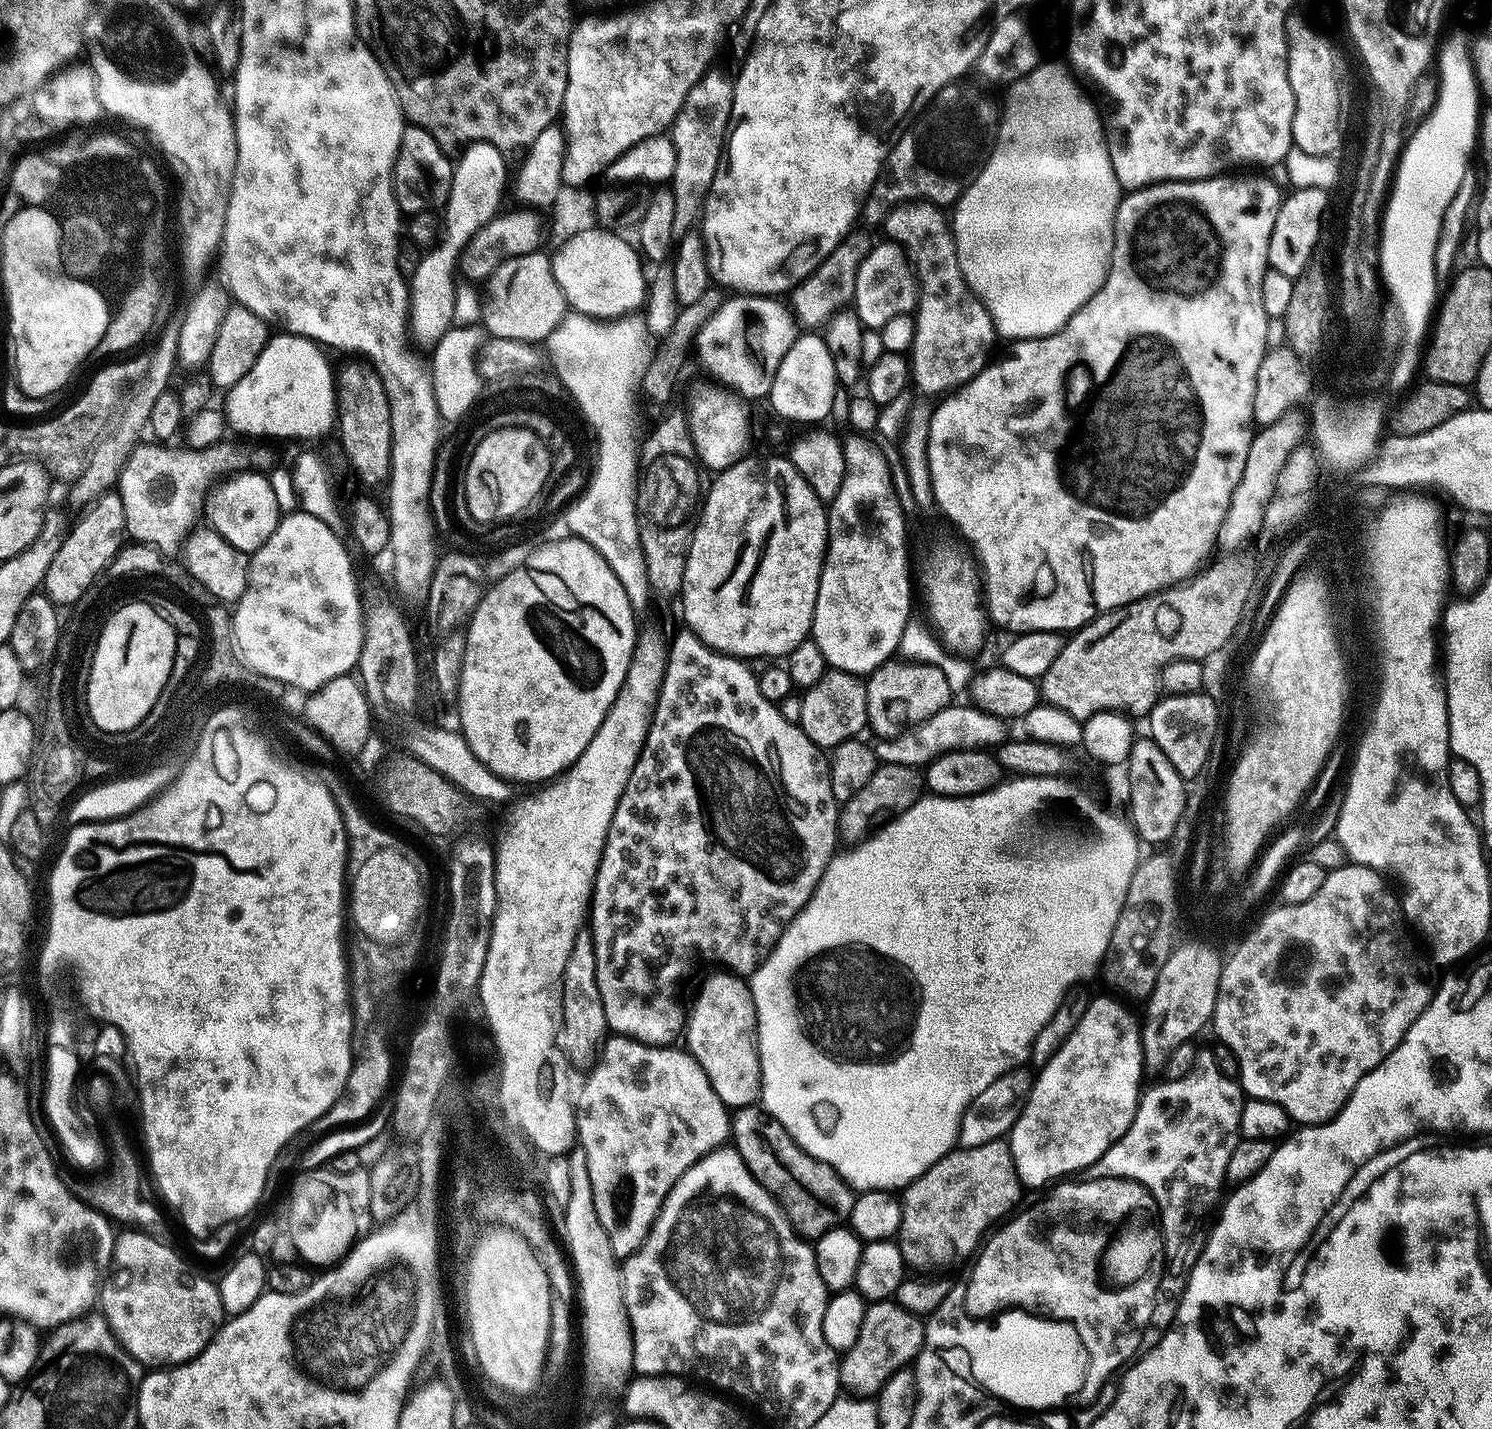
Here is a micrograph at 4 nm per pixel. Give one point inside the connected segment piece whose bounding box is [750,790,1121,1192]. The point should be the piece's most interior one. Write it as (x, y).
(916, 974)

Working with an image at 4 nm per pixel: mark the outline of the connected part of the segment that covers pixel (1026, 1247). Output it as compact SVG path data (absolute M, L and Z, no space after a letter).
M1124 1179L1082 1180L1081 1184L1057 1183L1045 1200L1005 1219L983 1241L972 1268L973 1280L965 1286L962 1298L974 1314L986 1314L1010 1302L1024 1304L1014 1308L1052 1314L1056 1324L1066 1324L1078 1332L1082 1352L1090 1366L1094 1364L1096 1374L1096 1380L1088 1380L1082 1400L1095 1405L1112 1372L1119 1373L1120 1364L1127 1365L1142 1345L1132 1340L1128 1324L1120 1324L1112 1316L1096 1316L1096 1285L1092 1284L1094 1246L1099 1245L1108 1220L1116 1220L1124 1212Z

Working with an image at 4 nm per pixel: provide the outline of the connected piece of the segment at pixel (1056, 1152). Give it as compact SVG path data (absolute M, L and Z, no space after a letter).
M1115 995L1091 997L1086 1014L1082 1014L1082 1022L1078 1022L1078 1026L1074 1026L1074 1030L1070 1034L1070 1038L1066 1038L1066 1042L1062 1042L1060 1049L1054 1053L1049 1060L1039 1069L1038 1075L1033 1079L1032 1089L1027 1100L1024 1101L1024 1108L1020 1111L1020 1117L1014 1122L1010 1135L1007 1137L1008 1148L1012 1152L1014 1158L1014 1166L1018 1170L1018 1178L1021 1185L1025 1189L1040 1188L1043 1184L1051 1185L1053 1182L1059 1181L1061 1178L1068 1178L1071 1172L1083 1173L1092 1164L1098 1162L1102 1158L1102 1154L1106 1154L1110 1146L1114 1146L1114 1142L1118 1142L1118 1138L1122 1138L1122 1134L1126 1134L1126 1130L1132 1124L1132 1119L1136 1116L1136 1105L1140 1103L1142 1097L1142 1088L1136 1083L1139 1082L1140 1076L1145 1075L1143 1062L1143 1047L1140 1045L1141 1025L1138 1020L1131 1016L1122 1005L1121 1001Z

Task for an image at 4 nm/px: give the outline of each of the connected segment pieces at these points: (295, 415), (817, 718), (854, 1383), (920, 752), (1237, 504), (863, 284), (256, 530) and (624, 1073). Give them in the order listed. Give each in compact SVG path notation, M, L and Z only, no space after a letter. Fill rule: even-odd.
M303 334L271 335L242 388L254 388L254 402L266 406L270 438L316 438L326 433L336 418L335 375L321 345Z
M828 670L814 687L803 693L802 714L799 720L801 730L821 750L831 750L842 742L859 737L860 731L868 728L868 689L859 675Z
M878 1300L864 1309L858 1342L840 1360L840 1387L856 1398L872 1398L900 1368L907 1368L924 1346L925 1321L892 1300Z
M952 702L939 708L928 715L921 724L909 728L907 732L901 732L900 735L890 739L881 739L875 745L877 761L923 769L947 752L961 752L967 748L988 750L1004 743L1006 724L1003 719L989 712L983 712L975 706L969 706L967 703L966 705L956 703Z
M1289 410L1273 424L1261 427L1250 441L1250 454L1243 457L1246 470L1242 471L1240 485L1236 488L1234 503L1230 515L1222 529L1222 544L1228 550L1240 550L1252 535L1259 533L1264 527L1265 512L1273 503L1276 493L1276 483L1286 460L1294 449L1303 445L1306 440L1306 420L1299 416L1296 410Z
M895 242L877 243L858 266L854 311L865 329L880 329L898 314L915 313L920 299L920 285L916 270L906 249Z
M254 470L233 475L228 484L213 493L208 512L209 518L212 518L211 531L218 533L238 551L249 554L257 552L270 538L270 534L274 534L281 515L269 477Z
M609 1035L605 1041L599 1064L584 1082L581 1100L576 1113L579 1130L578 1144L588 1152L588 1165L592 1167L592 1186L596 1187L596 1208L600 1208L600 1220L604 1220L610 1246L617 1258L632 1256L642 1246L648 1230L656 1221L664 1199L670 1190L686 1174L694 1162L708 1152L721 1147L730 1136L730 1112L714 1094L710 1078L702 1066L687 1051L677 1051L674 1046L644 1044L629 1036ZM596 1168L610 1168L604 1176L596 1178ZM630 1174L630 1234L626 1216L626 1188L622 1176Z

